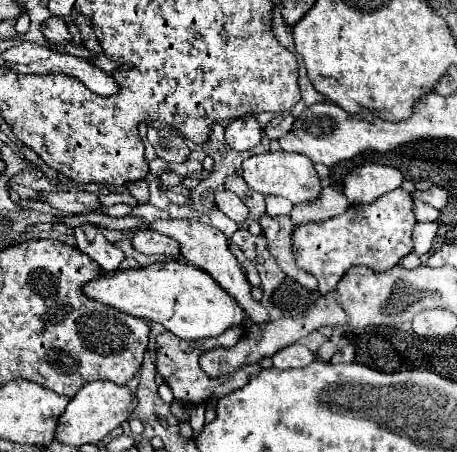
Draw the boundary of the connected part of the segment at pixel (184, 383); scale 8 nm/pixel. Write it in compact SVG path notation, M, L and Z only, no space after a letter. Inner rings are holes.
M228 328L228 332L224 332L222 336L218 338L212 338L212 340L196 340L196 342L190 342L190 340L180 340L178 336L172 336L172 332L162 332L158 338L156 338L156 370L162 374L162 378L166 380L166 384L172 388L174 392L174 398L184 402L186 406L192 406L192 404L202 404L206 400L210 400L212 396L226 396L228 392L232 392L234 388L240 388L244 386L244 382L258 374L260 372L260 366L258 364L248 364L246 370L238 370L234 374L226 374L226 376L216 376L216 378L210 378L204 374L204 370L200 368L198 364L198 358L202 352L214 348L214 346L234 346L240 336L244 336L246 328ZM168 376L172 376L174 380L168 380Z

